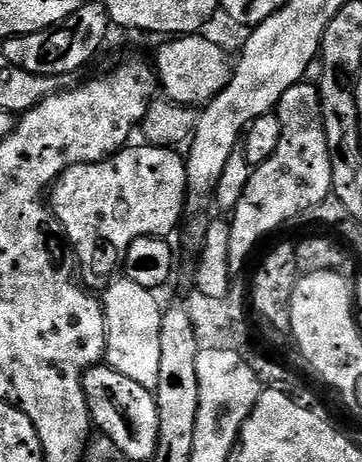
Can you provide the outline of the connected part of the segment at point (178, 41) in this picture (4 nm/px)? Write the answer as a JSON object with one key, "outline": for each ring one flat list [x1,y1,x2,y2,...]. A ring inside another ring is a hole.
{"outline":[[196,33,172,38,153,58,158,82,167,90,166,98,172,103,182,103,192,109,206,105,227,88,231,80,233,59,223,52,219,43,206,39,206,34],[199,103,199,104,198,104]]}

